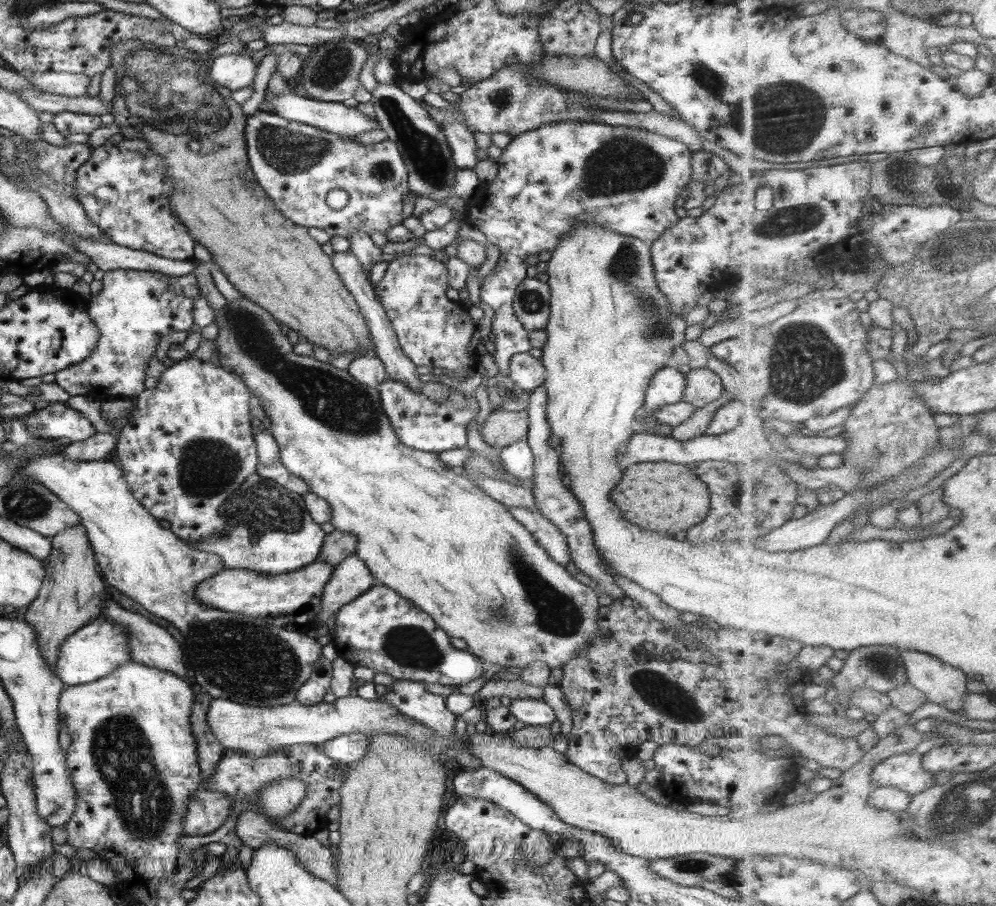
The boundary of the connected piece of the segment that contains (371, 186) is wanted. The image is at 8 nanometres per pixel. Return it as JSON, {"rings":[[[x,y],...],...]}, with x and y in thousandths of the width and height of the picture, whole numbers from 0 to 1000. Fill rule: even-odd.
{"rings":[[[257,124],[248,130],[246,139],[248,174],[257,200],[274,221],[277,231],[294,247],[301,251],[321,252],[332,262],[349,260],[353,256],[383,256],[405,248],[406,216],[410,214],[410,185],[396,157],[386,155],[378,159],[360,159],[356,152],[338,150],[313,138],[286,132],[272,124]],[[331,210],[347,210],[351,223],[343,233],[333,232],[327,225]]]}

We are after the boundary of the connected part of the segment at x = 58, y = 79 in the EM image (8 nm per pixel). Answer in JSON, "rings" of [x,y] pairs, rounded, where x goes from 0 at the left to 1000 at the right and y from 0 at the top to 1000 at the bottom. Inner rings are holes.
{"rings":[[[68,79],[32,81],[26,86],[38,100],[68,108],[86,106],[90,92],[86,82]]]}

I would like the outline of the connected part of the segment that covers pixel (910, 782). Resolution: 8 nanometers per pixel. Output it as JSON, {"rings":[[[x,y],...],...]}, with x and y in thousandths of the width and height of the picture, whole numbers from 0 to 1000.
{"rings":[[[922,830],[906,831],[884,841],[876,854],[876,860],[881,862],[882,868],[898,868],[902,869],[918,879],[940,868],[940,854],[934,852],[927,842],[927,832]]]}

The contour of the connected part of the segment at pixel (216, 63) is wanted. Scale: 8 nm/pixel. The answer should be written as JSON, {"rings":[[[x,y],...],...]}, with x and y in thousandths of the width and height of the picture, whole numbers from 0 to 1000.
{"rings":[[[186,53],[188,61],[196,70],[205,71],[205,79],[209,79],[214,93],[225,95],[231,100],[253,96],[258,72],[250,61],[223,60],[217,64],[204,66],[198,57]]]}

